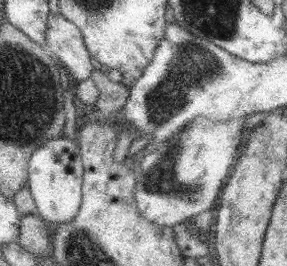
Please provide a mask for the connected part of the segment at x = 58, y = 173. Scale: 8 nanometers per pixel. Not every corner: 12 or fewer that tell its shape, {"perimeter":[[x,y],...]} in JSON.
{"perimeter":[[62,134],[30,156],[27,187],[46,223],[82,203],[77,142]]}

